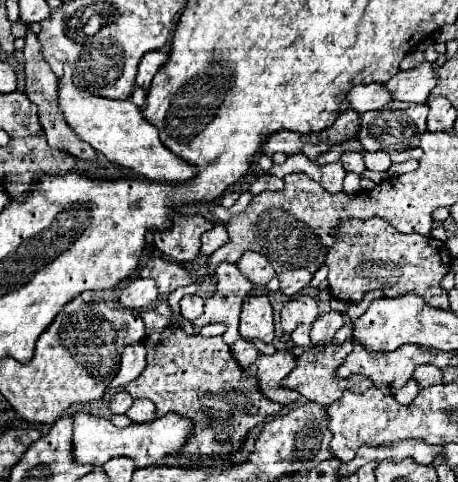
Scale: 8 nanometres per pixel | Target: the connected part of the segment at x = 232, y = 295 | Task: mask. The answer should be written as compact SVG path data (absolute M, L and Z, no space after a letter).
M220 263L216 269L216 293L206 299L204 315L192 323L198 327L208 323L222 323L226 327L224 341L232 345L236 339L240 339L238 333L240 307L248 293L252 291L252 287L254 283L250 283L236 265Z

